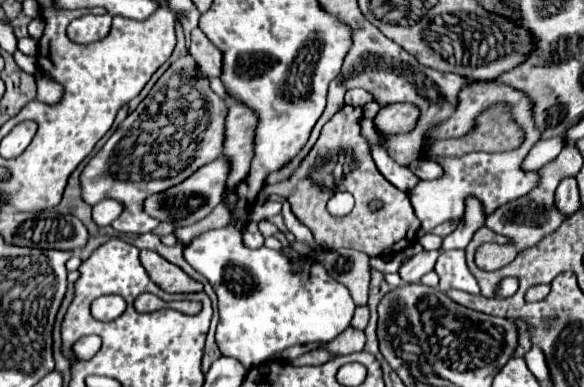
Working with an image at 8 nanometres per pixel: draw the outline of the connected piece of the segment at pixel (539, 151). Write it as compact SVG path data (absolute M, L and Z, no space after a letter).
M551 138L551 140L541 140L537 142L531 152L527 154L527 158L523 160L523 170L525 172L537 172L539 168L543 168L547 162L555 160L559 156L559 152L563 150L565 142L563 138Z

